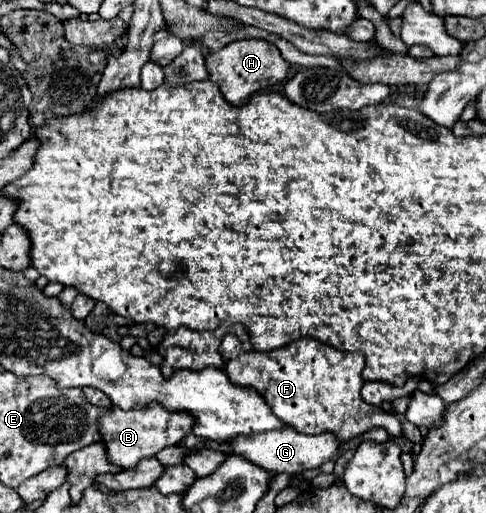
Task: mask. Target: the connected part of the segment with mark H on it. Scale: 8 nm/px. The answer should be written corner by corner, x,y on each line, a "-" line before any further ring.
238,39
228,43
224,49
206,55
210,81
220,87
224,99
232,105
244,105
256,91
280,83
288,75
288,63
282,59
276,45
264,39

